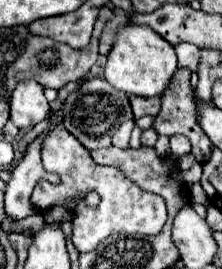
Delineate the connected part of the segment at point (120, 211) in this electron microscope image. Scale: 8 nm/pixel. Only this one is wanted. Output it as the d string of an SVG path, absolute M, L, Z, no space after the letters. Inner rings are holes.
M58 126L44 140L42 162L46 172L54 172L60 176L60 182L52 184L48 180L40 180L30 198L32 206L40 212L46 212L56 204L64 204L64 200L76 200L76 196L80 196L82 202L76 208L76 212L72 212L72 242L78 252L92 252L102 240L106 240L112 234L160 234L166 222L164 198L152 192L144 192L138 184L132 184L132 180L128 180L124 172L120 172L118 168L96 164L90 152L68 130L64 130L64 126ZM92 190L100 194L98 206L86 204L86 194Z

